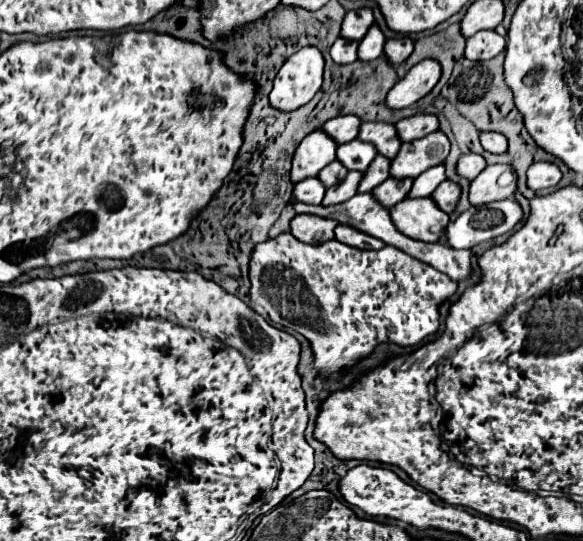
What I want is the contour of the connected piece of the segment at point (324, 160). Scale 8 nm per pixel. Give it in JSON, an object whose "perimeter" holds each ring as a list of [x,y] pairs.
{"perimeter":[[[316,130],[308,134],[294,152],[292,160],[292,182],[318,176],[318,172],[336,160],[336,142],[324,132]]]}

